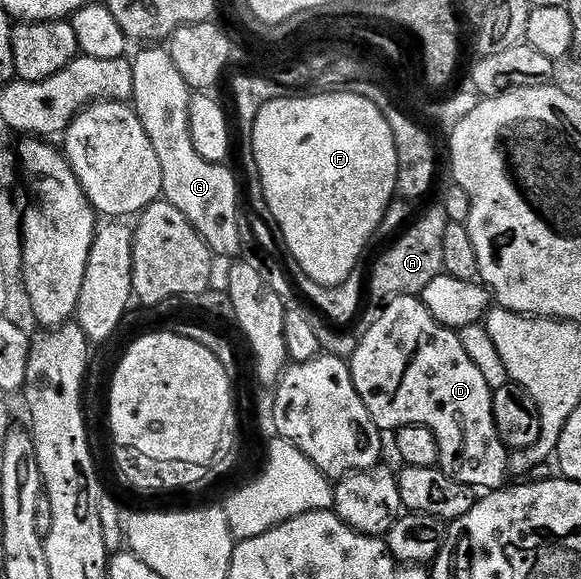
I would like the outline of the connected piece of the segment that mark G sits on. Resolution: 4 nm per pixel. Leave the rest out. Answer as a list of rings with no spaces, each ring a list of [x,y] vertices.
[[[169,50],[142,51],[134,63],[134,99],[133,106],[142,118],[144,129],[148,131],[150,140],[154,143],[156,157],[162,170],[162,189],[165,202],[180,209],[193,221],[198,230],[210,245],[211,251],[226,255],[234,255],[242,247],[242,195],[238,192],[238,179],[229,171],[229,166],[220,163],[209,163],[196,153],[196,145],[192,145],[188,109],[192,88],[184,76],[178,72],[174,58]]]

